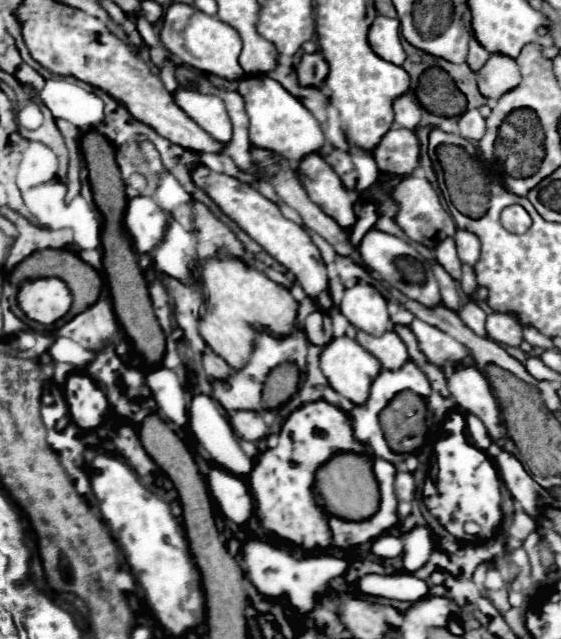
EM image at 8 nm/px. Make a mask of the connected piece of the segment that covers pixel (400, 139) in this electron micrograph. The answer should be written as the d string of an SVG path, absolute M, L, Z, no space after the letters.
M391 129L379 141L373 155L377 169L385 175L405 177L419 163L419 141L413 131Z

